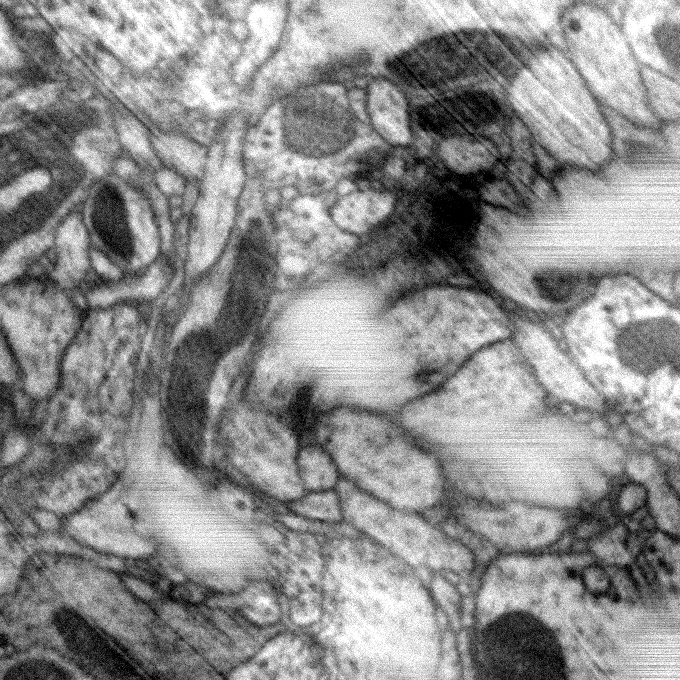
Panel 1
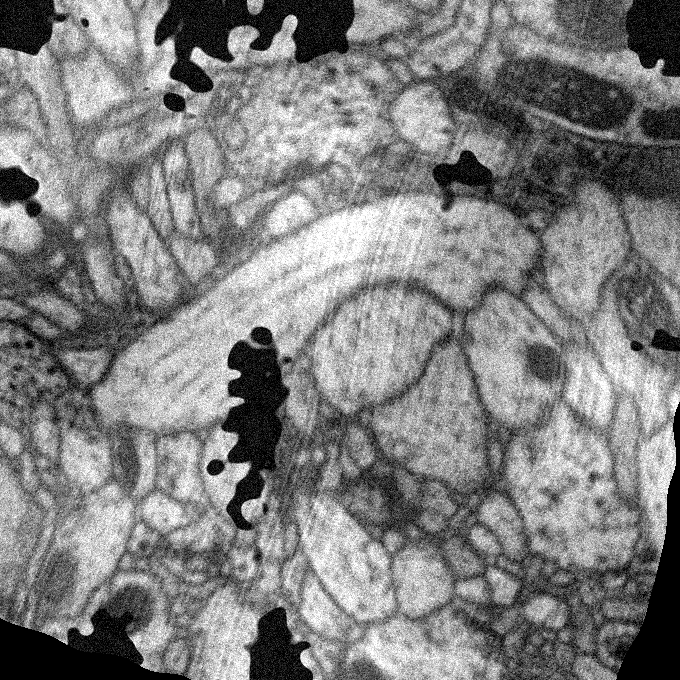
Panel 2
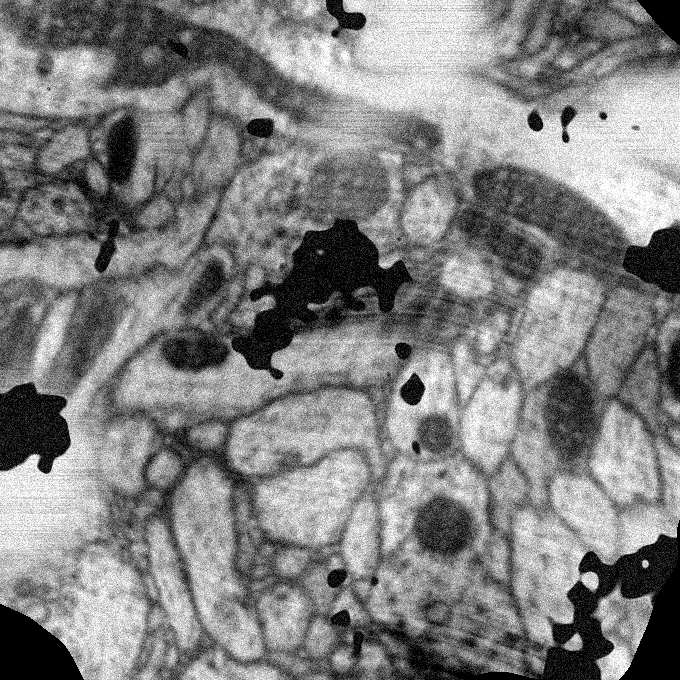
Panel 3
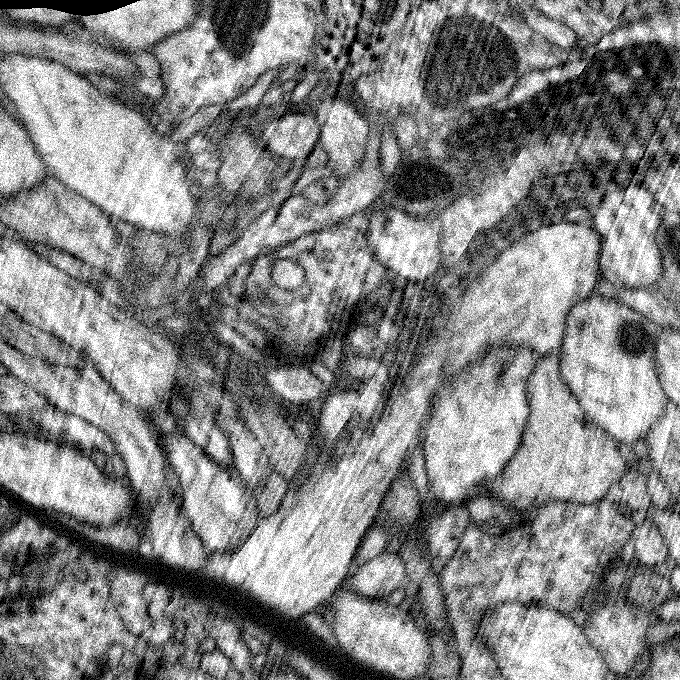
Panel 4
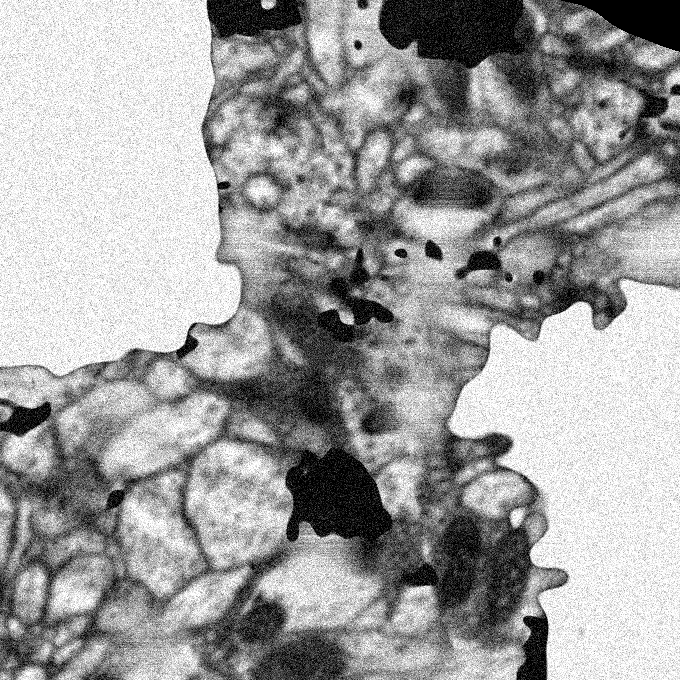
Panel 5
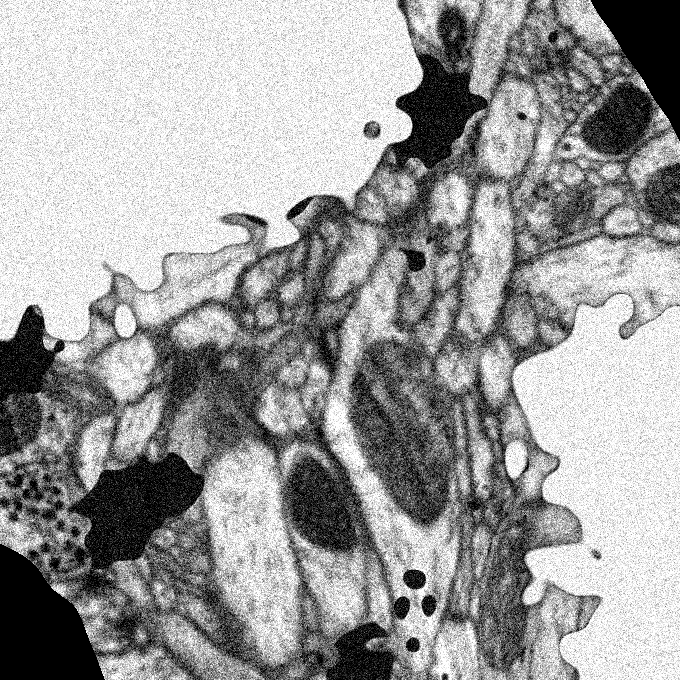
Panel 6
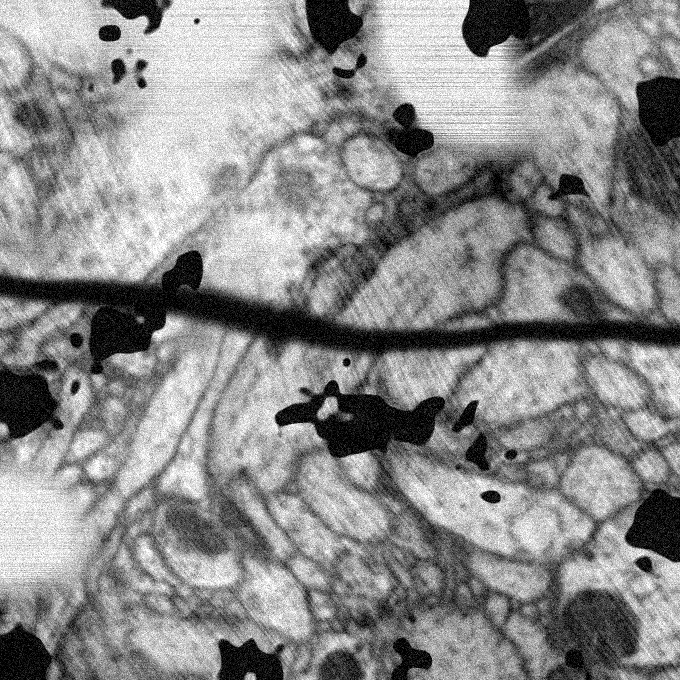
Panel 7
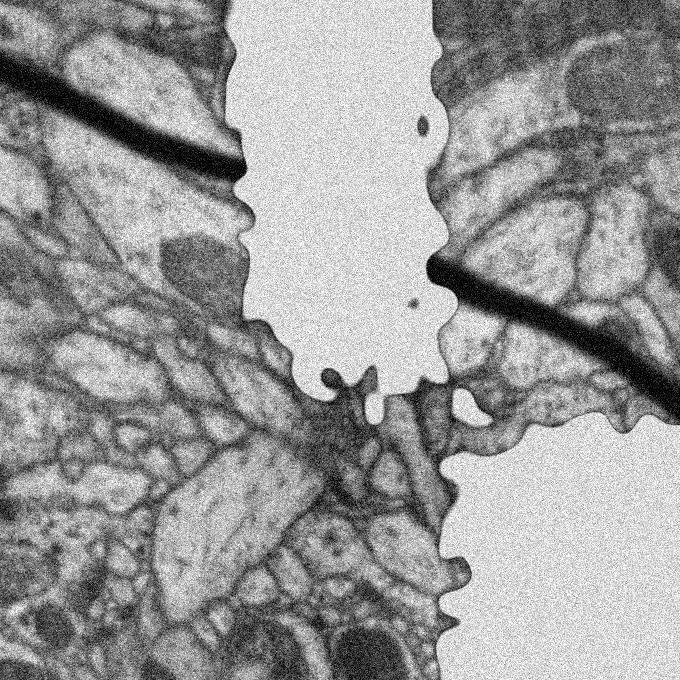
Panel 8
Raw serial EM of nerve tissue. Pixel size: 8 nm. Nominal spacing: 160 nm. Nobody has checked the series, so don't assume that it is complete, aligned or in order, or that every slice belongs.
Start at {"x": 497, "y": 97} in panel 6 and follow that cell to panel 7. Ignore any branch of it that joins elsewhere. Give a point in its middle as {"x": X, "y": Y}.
{"x": 339, "y": 506}

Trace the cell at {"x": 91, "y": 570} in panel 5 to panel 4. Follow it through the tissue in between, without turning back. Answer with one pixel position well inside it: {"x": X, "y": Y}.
{"x": 619, "y": 632}

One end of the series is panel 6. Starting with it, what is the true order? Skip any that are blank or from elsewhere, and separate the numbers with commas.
6, 8, 4, 2, 7, 3, 1, 5

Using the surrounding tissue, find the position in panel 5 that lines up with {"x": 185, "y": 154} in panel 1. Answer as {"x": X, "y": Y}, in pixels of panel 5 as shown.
{"x": 494, "y": 285}

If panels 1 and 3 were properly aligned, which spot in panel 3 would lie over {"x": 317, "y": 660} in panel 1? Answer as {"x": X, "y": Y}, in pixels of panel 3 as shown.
{"x": 32, "y": 570}

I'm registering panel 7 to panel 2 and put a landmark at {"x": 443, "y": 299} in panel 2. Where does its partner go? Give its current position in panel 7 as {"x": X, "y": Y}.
{"x": 487, "y": 303}

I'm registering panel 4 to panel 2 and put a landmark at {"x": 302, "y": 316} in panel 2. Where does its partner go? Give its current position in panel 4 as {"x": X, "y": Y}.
{"x": 398, "y": 459}

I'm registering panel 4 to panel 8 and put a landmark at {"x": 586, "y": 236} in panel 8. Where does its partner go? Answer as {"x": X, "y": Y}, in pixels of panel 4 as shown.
{"x": 611, "y": 247}

